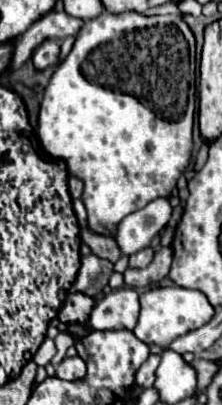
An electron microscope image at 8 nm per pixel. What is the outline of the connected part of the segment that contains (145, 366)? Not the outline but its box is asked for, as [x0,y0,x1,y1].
[135,354,161,388]

